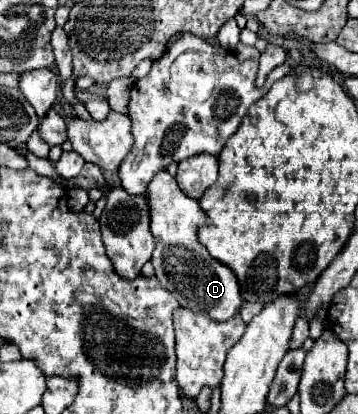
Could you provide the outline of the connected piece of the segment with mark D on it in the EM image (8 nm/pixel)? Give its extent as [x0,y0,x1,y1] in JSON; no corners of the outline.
[147,170,245,322]

